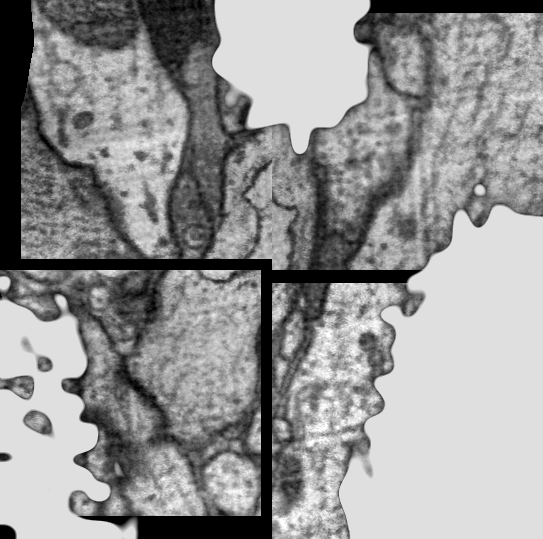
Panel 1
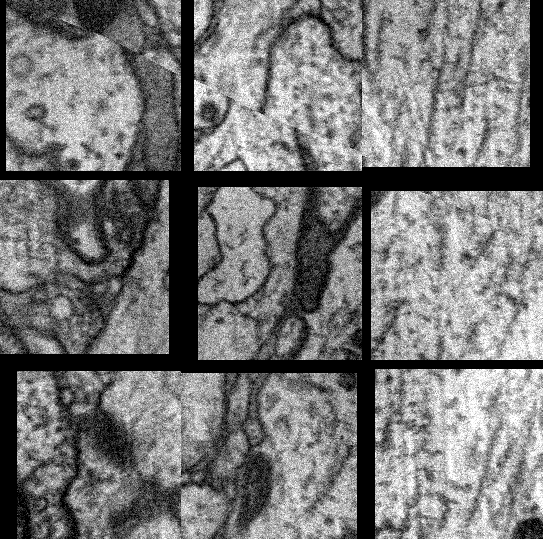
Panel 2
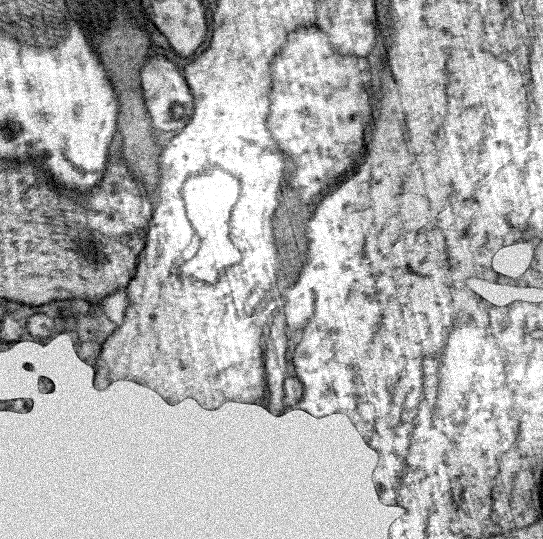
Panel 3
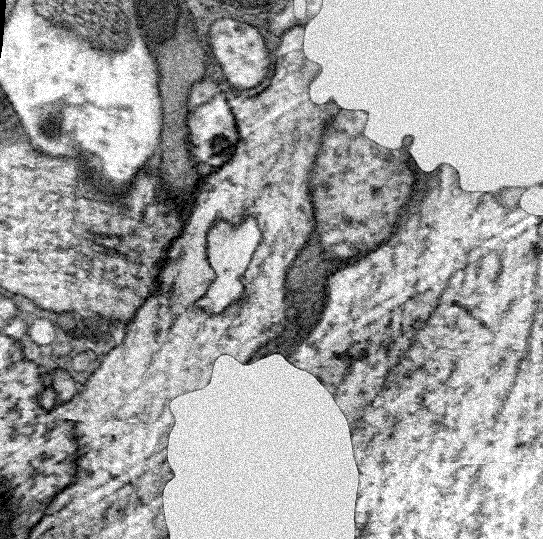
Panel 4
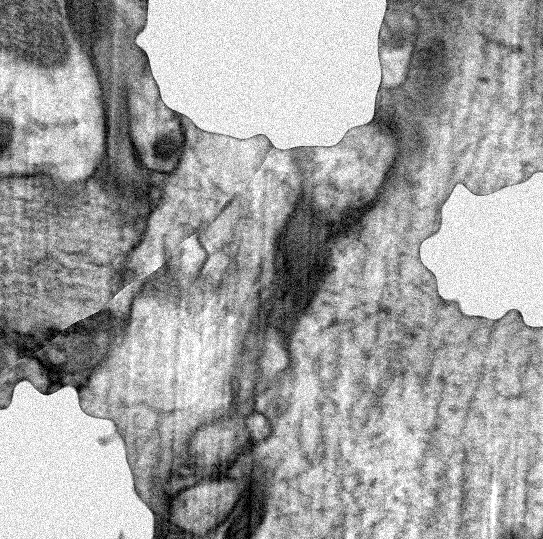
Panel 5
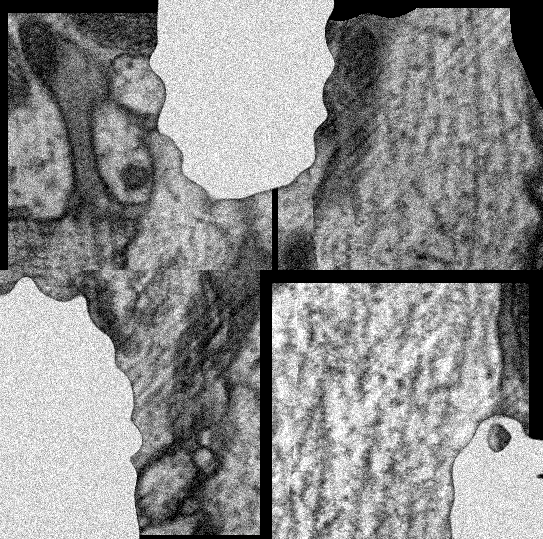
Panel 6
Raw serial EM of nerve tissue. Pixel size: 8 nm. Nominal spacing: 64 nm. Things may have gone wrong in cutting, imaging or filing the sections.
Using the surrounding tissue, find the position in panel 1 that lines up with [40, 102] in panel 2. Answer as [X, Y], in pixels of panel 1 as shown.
[84, 109]

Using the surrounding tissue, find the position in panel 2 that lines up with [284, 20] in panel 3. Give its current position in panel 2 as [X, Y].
[290, 14]

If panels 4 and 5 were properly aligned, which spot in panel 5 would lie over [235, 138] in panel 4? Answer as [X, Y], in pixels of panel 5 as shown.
[181, 142]

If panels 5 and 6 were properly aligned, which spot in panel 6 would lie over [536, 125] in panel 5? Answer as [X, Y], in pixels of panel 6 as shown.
[470, 106]

